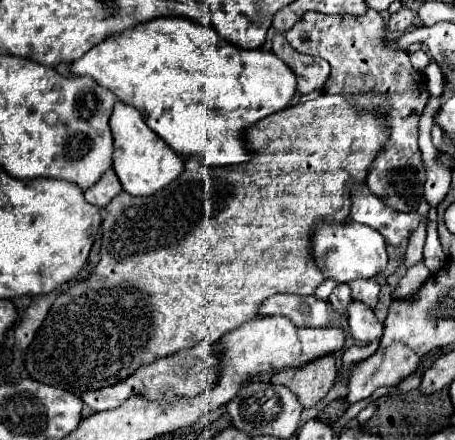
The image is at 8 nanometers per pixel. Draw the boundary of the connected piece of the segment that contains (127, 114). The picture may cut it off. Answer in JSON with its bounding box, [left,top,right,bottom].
[111,102,183,196]

